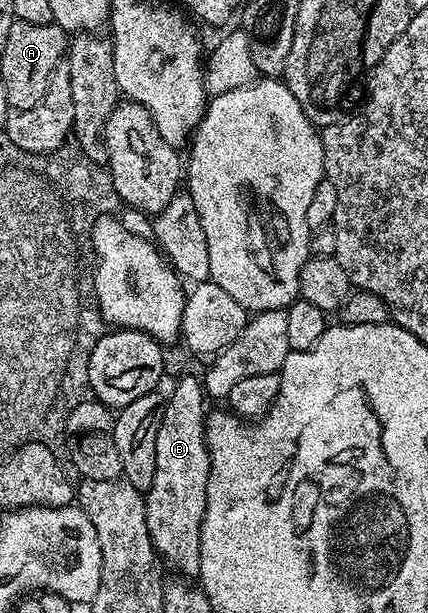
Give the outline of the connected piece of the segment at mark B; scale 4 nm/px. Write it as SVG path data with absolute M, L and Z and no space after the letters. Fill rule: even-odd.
M197 375L183 376L175 384L171 397L166 397L161 414L161 426L157 426L157 474L153 474L153 486L145 494L147 509L145 522L149 526L151 545L155 547L155 555L168 569L176 568L183 578L198 577L201 566L201 522L205 518L205 502L209 486L209 450L205 438L207 413L209 411L208 397L205 395L203 381Z

